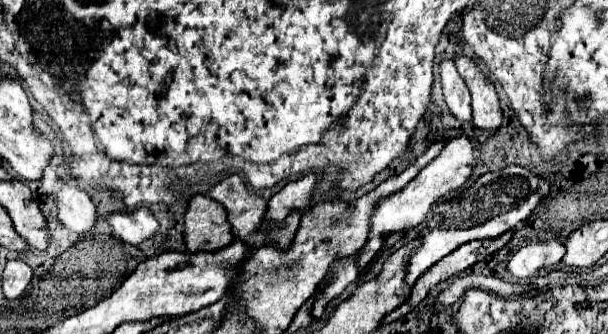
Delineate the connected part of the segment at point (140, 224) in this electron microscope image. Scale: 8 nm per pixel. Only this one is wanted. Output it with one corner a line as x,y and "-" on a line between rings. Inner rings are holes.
147,207
129,211
129,213
111,213
107,217
113,231
129,245
141,245
159,231
159,221

